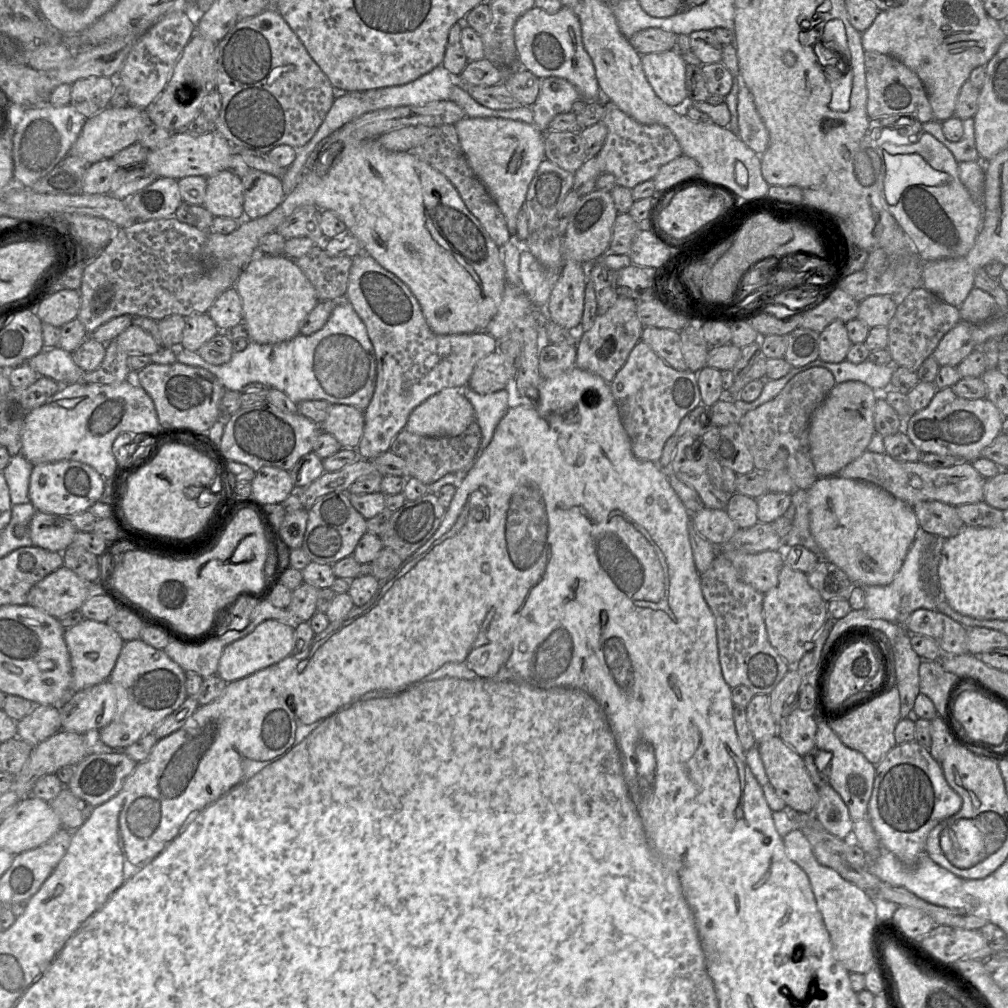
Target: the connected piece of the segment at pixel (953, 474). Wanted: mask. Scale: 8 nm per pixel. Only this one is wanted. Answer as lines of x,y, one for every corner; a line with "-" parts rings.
866,450
836,475
874,484
911,507
923,501
939,501
954,507
984,501
983,488
986,479
974,469
971,462
938,468
920,461
897,461
886,453

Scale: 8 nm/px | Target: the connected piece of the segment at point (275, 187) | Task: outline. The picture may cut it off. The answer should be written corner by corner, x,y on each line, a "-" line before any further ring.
251,169
241,180
244,216
251,220
271,213
285,198
280,177

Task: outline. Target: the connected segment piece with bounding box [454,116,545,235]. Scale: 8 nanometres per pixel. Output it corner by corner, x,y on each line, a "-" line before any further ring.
465,116
454,126
469,167
500,209
509,233
515,235
516,218
529,184
545,159
544,134
533,124
501,118

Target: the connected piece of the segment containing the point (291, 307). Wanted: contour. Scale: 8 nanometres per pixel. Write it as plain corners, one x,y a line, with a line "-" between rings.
257,254
243,268
235,285
242,300
243,320
248,326
248,339
259,344
274,344
289,340
300,334
300,328
319,303
315,288
294,260
284,255

